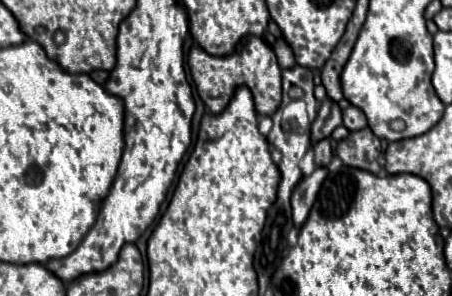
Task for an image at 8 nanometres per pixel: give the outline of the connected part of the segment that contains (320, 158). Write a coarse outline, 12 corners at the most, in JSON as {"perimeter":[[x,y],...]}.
{"perimeter":[[329,139],[313,143],[315,165],[331,161]]}

